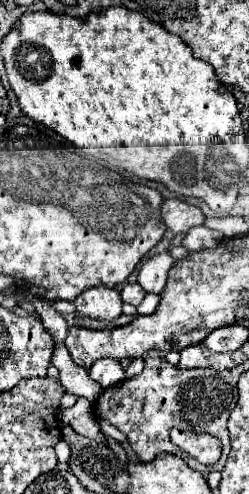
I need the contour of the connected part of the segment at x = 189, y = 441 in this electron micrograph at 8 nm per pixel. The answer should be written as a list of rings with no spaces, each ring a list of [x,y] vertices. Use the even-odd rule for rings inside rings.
[[[172,432],[172,442],[196,458],[200,464],[212,466],[220,460],[222,444],[210,434],[194,434],[194,432]]]

